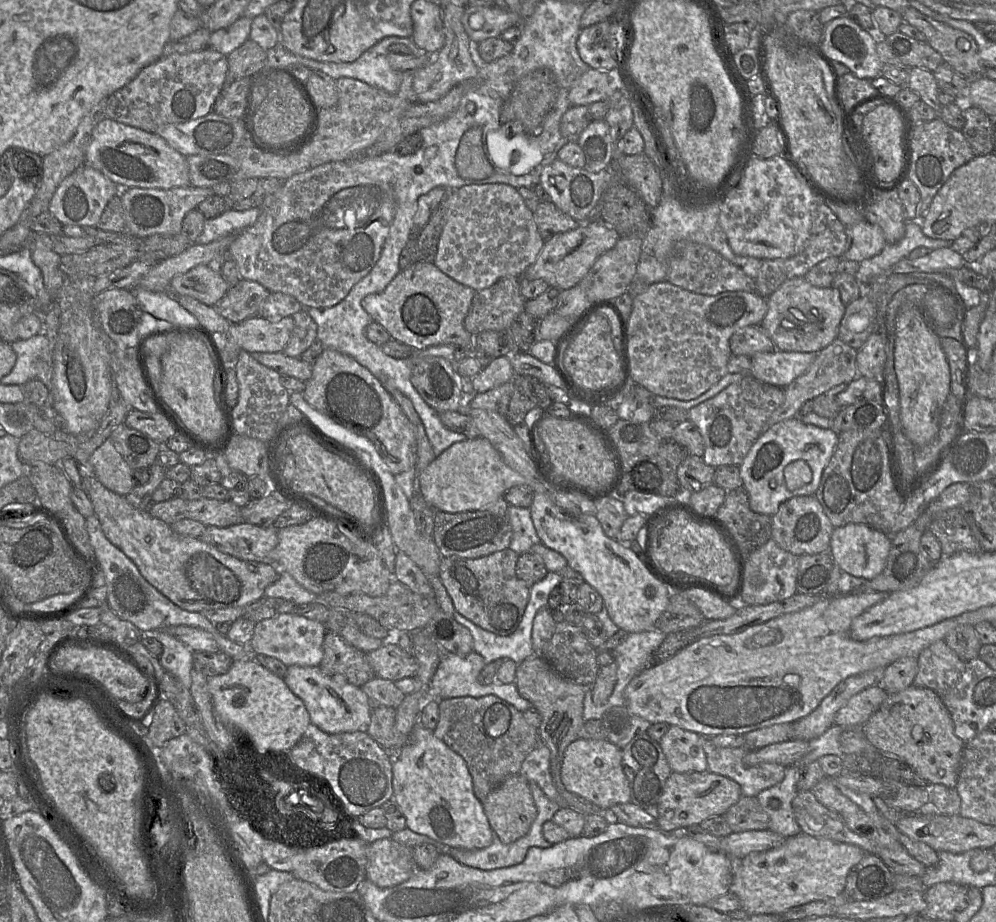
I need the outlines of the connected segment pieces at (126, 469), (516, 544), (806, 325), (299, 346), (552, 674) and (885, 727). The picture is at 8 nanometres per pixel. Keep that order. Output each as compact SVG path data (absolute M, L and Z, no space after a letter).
M110 438L93 452L90 463L96 478L108 490L126 496L134 488L131 467Z
M509 505L507 514L512 529L509 549L521 555L529 552L533 545L541 543L533 525L529 508Z
M796 277L782 283L767 298L768 311L761 326L779 351L819 352L837 338L845 307L838 289L815 287L804 277Z
M305 308L291 317L294 321L293 331L282 352L289 357L300 358L316 340L317 325Z
M534 655L518 664L515 683L521 697L530 701L542 717L541 725L538 728L539 739L550 750L552 781L564 801L565 808L571 808L585 817L588 815L603 817L608 824L619 822L609 808L601 808L587 799L569 792L561 781L560 771L565 749L571 742L579 738L578 733L585 722L583 719L583 701L585 690L590 686L583 686L564 679L541 655Z
M911 685L900 692L889 693L880 708L870 716L860 729L869 743L880 753L908 764L928 786L944 785L955 788L965 742L956 736L952 717L933 690Z

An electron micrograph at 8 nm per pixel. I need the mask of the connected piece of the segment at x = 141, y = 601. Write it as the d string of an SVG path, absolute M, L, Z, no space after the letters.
M95 514L86 518L85 523L95 558L104 574L107 604L118 617L132 623L142 632L165 630L171 626L179 625L200 628L209 632L215 639L219 651L227 654L233 660L253 657L249 645L241 645L231 641L227 636L220 634L215 624L210 622L203 613L181 609L149 584L140 574L137 566L107 539Z

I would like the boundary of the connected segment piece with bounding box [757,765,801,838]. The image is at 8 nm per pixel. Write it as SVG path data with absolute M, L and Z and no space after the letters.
M787 766L785 777L779 784L762 790L757 798L769 816L769 828L784 838L793 837L801 833L795 820L792 801L797 794L799 767Z

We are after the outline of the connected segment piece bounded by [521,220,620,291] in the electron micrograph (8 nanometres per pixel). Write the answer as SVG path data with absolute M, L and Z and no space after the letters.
M588 220L576 229L555 234L545 241L537 259L521 276L527 279L542 279L550 287L561 291L579 284L589 272L596 260L615 246L620 235L611 226L601 220Z

